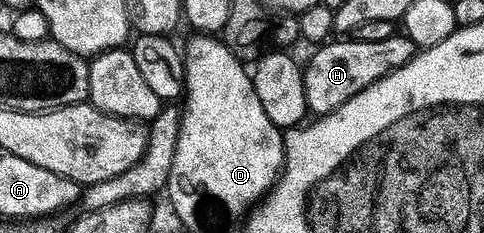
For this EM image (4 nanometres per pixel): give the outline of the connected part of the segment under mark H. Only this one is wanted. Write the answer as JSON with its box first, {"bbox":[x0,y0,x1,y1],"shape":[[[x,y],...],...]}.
{"bbox":[303,36,417,116],"shape":[[[396,36],[389,40],[360,42],[358,40],[332,40],[316,49],[311,63],[306,63],[303,79],[307,109],[312,115],[322,116],[339,110],[349,100],[365,92],[395,70],[409,65],[415,58],[417,47],[408,36]]]}

